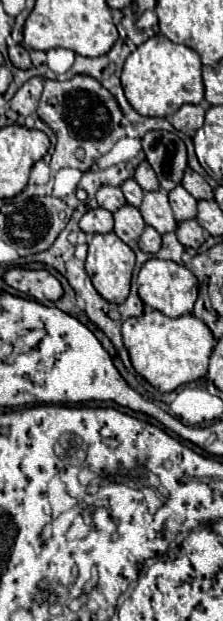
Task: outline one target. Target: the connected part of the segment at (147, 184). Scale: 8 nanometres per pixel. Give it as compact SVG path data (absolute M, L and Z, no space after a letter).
M141 162L135 170L135 180L143 190L159 190L159 180L153 172L153 168L147 162Z

